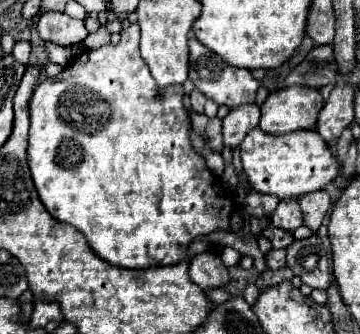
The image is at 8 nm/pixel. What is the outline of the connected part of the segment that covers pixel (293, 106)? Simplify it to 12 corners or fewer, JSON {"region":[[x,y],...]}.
{"region":[[291,86],[269,94],[259,128],[287,134],[315,130],[325,100]]}

